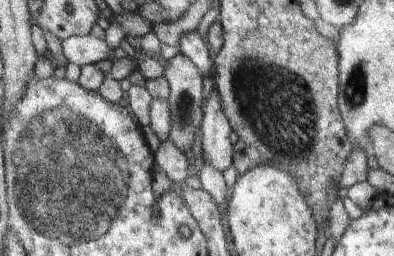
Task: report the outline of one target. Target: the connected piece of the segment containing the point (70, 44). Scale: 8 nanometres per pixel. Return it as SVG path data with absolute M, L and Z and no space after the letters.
M89 34L86 36L71 36L62 39L63 55L67 61L75 63L81 68L87 64L96 64L98 61L113 60L121 56L119 50L111 49L105 39L98 39Z

